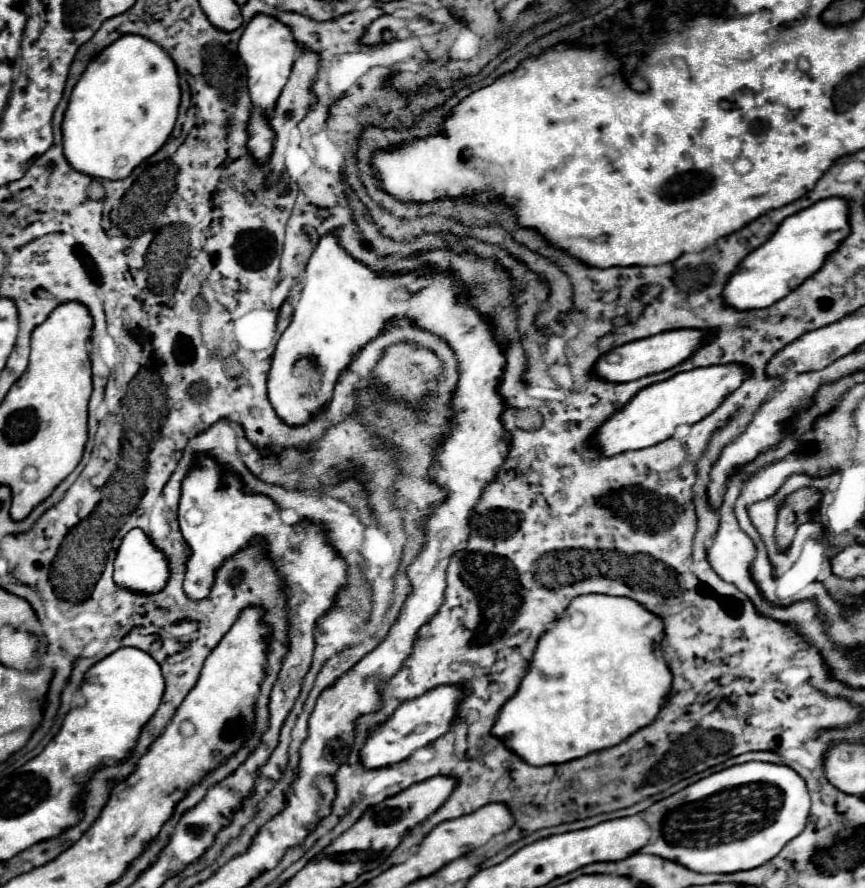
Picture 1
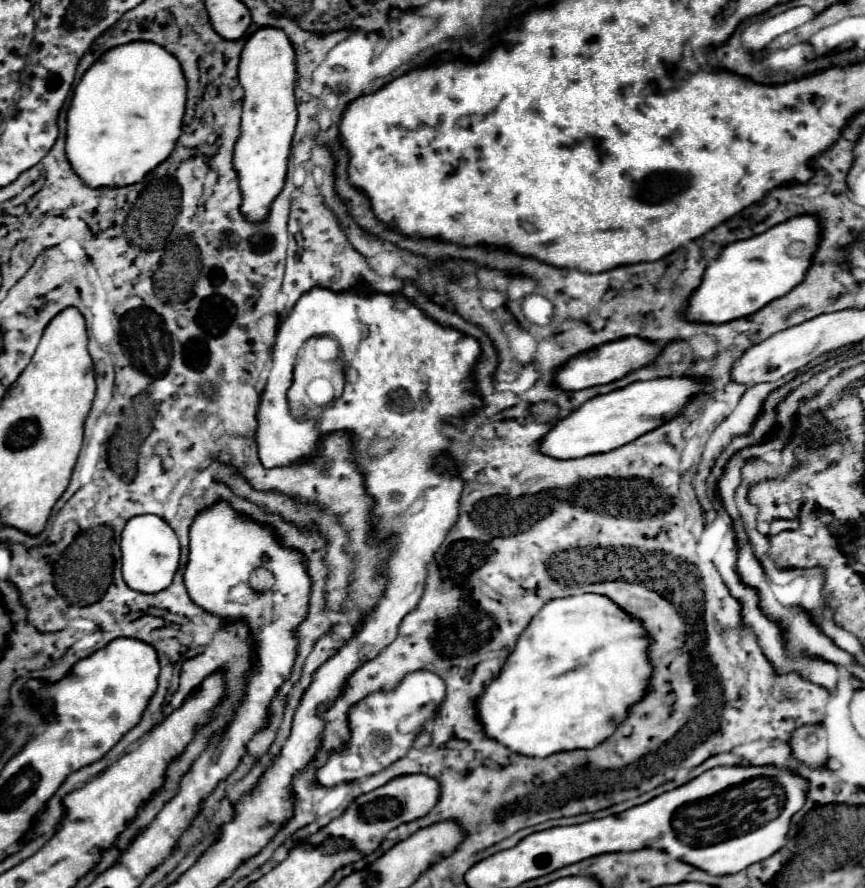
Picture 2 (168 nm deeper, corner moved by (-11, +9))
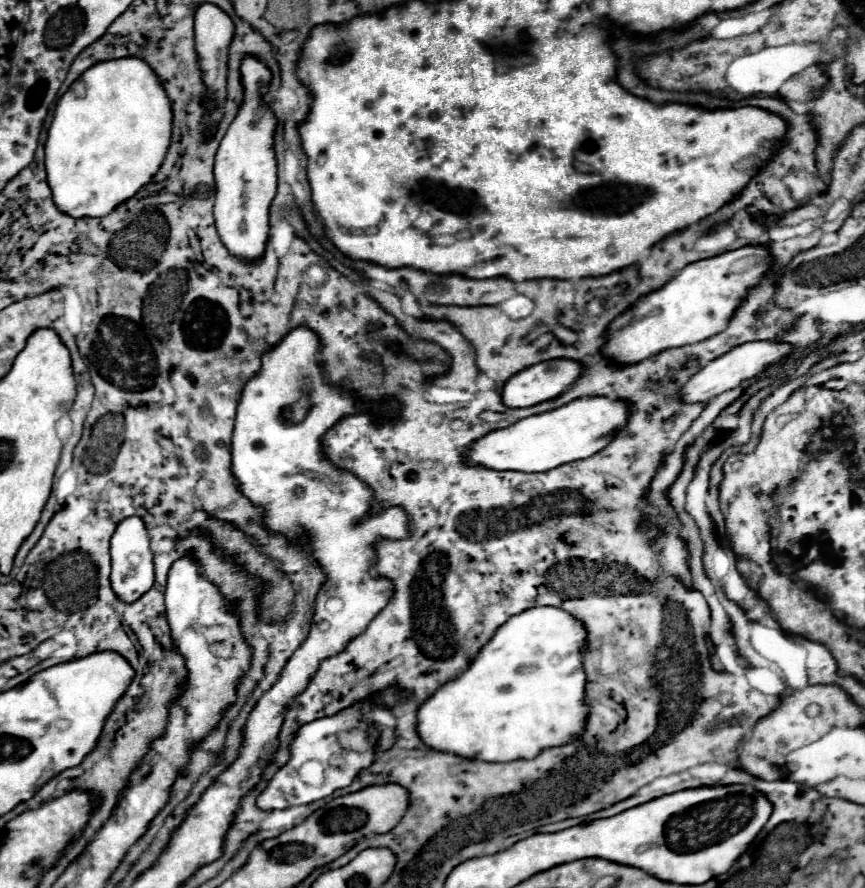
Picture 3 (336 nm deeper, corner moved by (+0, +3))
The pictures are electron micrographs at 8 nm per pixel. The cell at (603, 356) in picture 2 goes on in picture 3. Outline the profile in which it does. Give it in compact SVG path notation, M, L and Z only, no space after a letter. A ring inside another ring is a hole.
M558 358L534 364L506 382L502 390L504 404L510 408L526 408L558 398L582 376L582 372L584 366L578 360Z

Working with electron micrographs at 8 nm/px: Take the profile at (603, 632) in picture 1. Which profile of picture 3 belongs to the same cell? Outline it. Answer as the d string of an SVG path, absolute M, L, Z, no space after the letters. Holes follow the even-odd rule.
M538 606L512 616L498 628L494 638L478 652L470 668L458 680L444 684L420 706L420 738L434 750L454 752L458 756L486 762L532 760L548 748L580 740L590 716L590 706L586 702L586 672L582 664L582 650L588 644L586 638L588 630L584 622L556 606Z

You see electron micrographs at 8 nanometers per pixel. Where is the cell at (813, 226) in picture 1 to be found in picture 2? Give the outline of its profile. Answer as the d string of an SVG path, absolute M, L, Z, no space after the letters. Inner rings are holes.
M795 216L763 234L733 242L705 268L701 286L689 296L683 318L697 324L725 324L755 314L775 298L785 296L805 276L821 234L815 216Z

